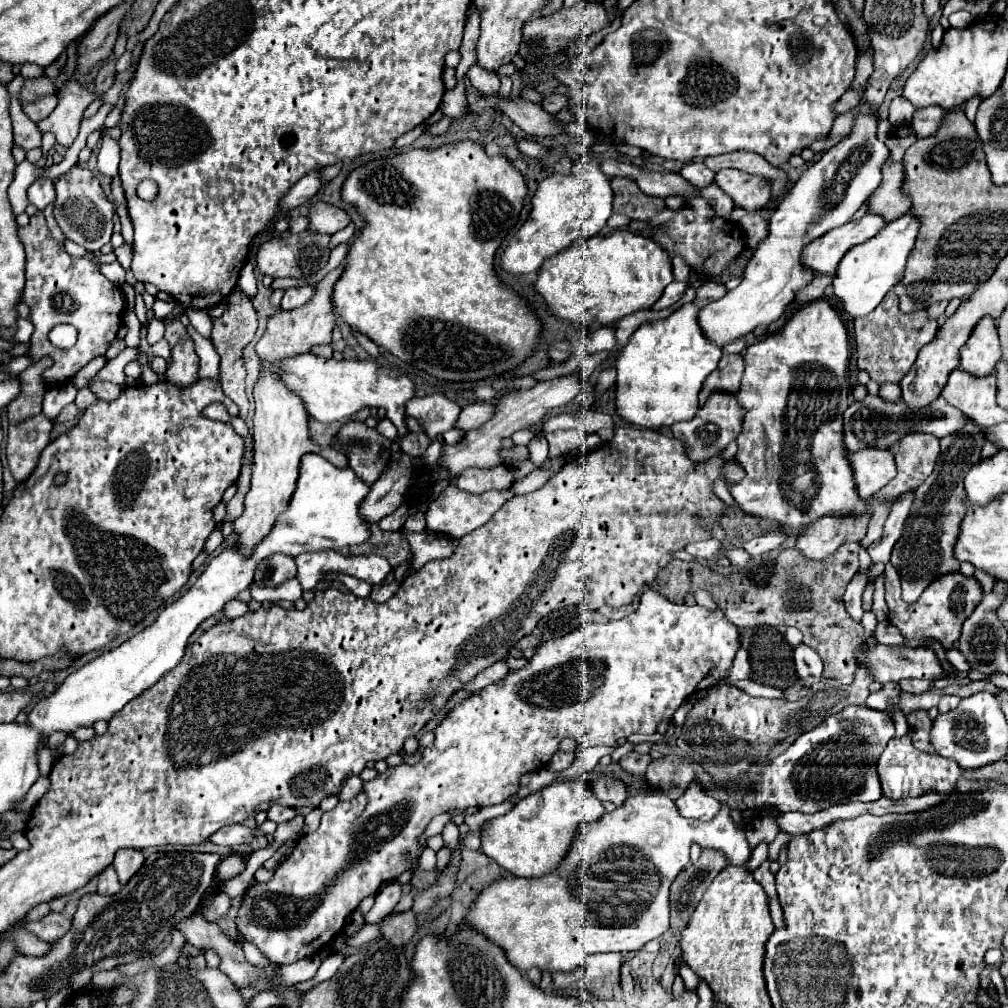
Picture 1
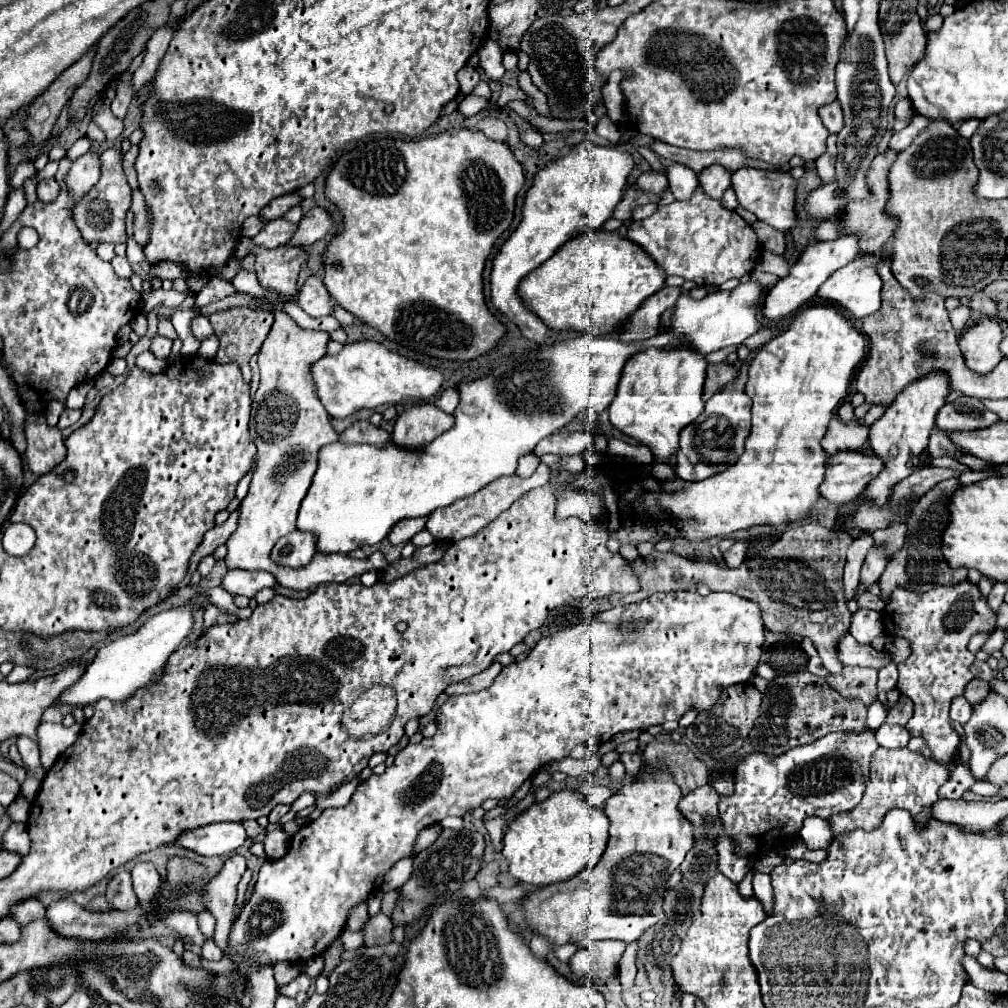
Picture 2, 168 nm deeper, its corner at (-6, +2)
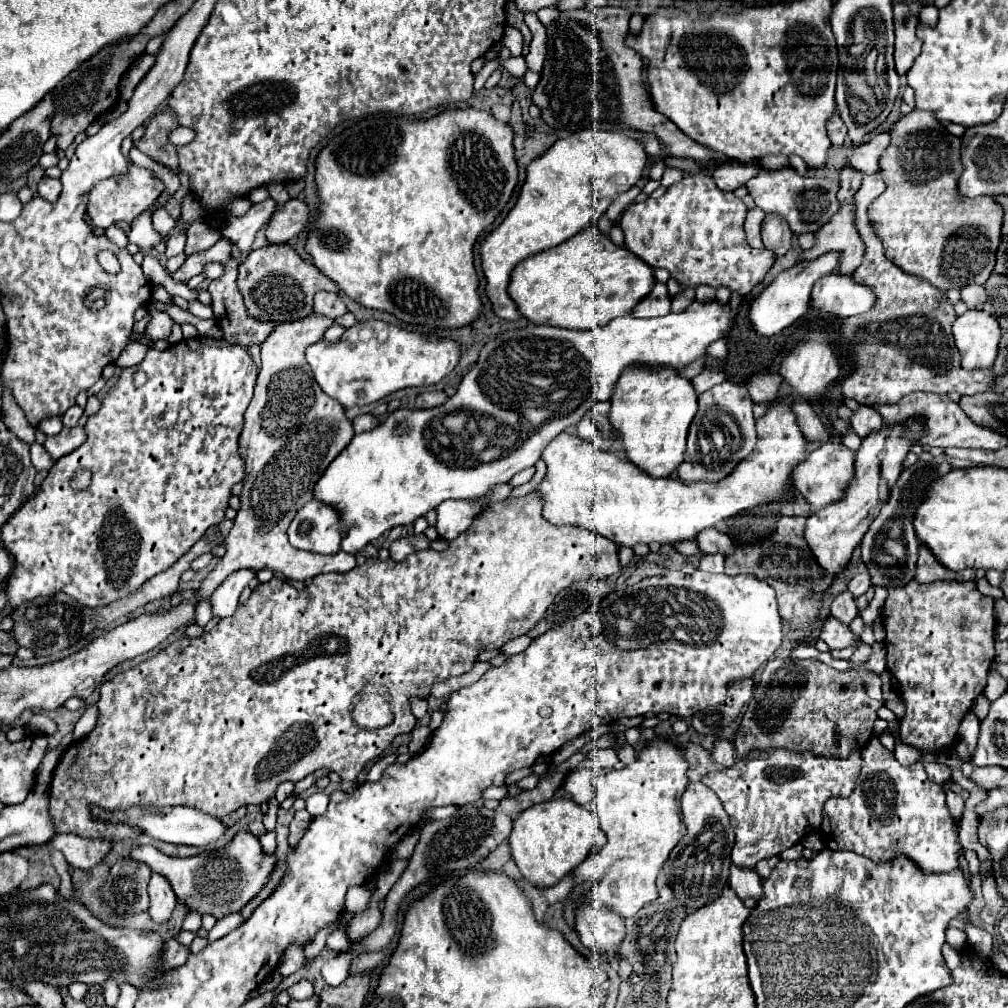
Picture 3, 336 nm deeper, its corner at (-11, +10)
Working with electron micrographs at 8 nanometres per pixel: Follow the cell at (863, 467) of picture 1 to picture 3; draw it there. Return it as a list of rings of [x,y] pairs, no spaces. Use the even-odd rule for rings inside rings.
[[[825,442],[817,450],[813,450],[793,472],[793,488],[803,496],[803,500],[815,508],[823,508],[831,502],[843,498],[843,490],[853,478],[853,462],[855,452],[845,448],[841,442]]]

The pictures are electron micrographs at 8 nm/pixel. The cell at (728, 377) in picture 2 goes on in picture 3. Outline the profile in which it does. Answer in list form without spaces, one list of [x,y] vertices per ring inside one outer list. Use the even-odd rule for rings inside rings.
[[[707,368],[701,374],[691,378],[691,384],[693,384],[697,394],[701,394],[701,392],[705,392],[705,390],[709,390],[709,388],[721,384],[721,382],[725,382],[725,374],[723,372],[715,372],[715,370],[707,370]]]

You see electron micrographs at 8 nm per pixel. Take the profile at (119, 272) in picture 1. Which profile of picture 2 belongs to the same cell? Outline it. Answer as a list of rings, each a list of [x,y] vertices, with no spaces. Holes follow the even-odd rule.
[[[129,236],[126,241],[126,246],[126,257],[132,266],[145,261],[144,245],[138,244],[133,237]]]

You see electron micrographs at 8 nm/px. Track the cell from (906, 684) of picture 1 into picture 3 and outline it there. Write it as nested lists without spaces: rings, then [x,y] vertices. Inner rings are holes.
[[[909,582],[903,588],[889,588],[883,606],[883,626],[887,632],[887,670],[897,682],[897,692],[905,702],[905,718],[901,720],[901,742],[921,752],[941,752],[955,744],[959,722],[971,710],[973,700],[987,684],[987,672],[995,660],[995,606],[993,598],[983,596],[975,582]]]

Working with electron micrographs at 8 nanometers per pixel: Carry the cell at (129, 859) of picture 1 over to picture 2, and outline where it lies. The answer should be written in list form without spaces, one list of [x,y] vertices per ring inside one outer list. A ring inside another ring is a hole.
[[[140,862],[136,864],[132,870],[132,884],[134,884],[134,892],[138,896],[140,902],[150,902],[156,898],[158,894],[158,886],[160,886],[160,874],[156,872],[152,862]]]

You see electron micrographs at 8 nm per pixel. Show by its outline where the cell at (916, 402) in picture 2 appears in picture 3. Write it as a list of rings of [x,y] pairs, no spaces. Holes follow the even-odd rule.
[[[911,420],[905,424],[885,426],[883,430],[867,436],[861,442],[861,448],[857,450],[855,480],[851,480],[851,486],[847,486],[845,496],[839,502],[833,502],[807,518],[805,540],[811,546],[811,552],[815,554],[815,560],[819,562],[821,570],[825,570],[825,574],[839,576],[847,570],[853,550],[859,546],[863,534],[869,530],[883,502],[887,502],[889,492],[903,470],[903,458],[909,454],[909,448],[917,444],[917,438],[921,438],[923,434],[923,424],[919,424],[919,420]]]

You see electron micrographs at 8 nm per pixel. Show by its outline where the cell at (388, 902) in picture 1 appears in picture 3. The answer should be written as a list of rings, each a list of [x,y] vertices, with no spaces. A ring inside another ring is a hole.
[[[339,926],[339,928],[327,938],[327,944],[325,944],[325,946],[327,946],[329,950],[335,950],[335,952],[347,948],[347,946],[349,946],[349,938],[345,936],[345,926]]]

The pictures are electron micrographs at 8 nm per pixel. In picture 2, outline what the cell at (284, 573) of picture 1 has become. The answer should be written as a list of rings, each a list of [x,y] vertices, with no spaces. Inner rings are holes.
[[[290,532],[288,536],[280,538],[270,552],[270,558],[278,566],[286,568],[302,568],[310,562],[310,558],[316,554],[316,540],[312,534],[306,532]]]

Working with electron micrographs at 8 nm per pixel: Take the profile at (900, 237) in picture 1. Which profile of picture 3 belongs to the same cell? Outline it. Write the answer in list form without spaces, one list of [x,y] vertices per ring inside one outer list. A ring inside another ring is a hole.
[[[831,272],[823,276],[811,292],[813,316],[833,316],[837,320],[863,314],[875,304],[875,294],[869,286],[855,284],[851,276]]]

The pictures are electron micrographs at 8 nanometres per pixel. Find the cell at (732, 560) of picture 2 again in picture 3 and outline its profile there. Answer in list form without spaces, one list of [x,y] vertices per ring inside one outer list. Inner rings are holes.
[[[711,526],[711,530],[701,530],[701,534],[695,536],[695,542],[697,542],[697,548],[701,554],[715,554],[715,552],[731,554],[733,552],[733,542],[729,540],[729,536],[719,532],[713,526]]]

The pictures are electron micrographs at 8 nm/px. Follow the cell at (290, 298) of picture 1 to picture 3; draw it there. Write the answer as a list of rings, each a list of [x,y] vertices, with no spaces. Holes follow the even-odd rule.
[[[317,292],[315,294],[315,312],[329,316],[329,318],[337,318],[337,316],[347,314],[349,310],[335,292]]]

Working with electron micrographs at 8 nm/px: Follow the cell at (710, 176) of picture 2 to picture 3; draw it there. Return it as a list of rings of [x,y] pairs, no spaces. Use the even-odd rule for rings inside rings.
[[[727,162],[713,170],[713,180],[717,188],[725,192],[733,192],[739,186],[743,186],[751,176],[759,172],[757,164],[739,164],[739,162]]]

